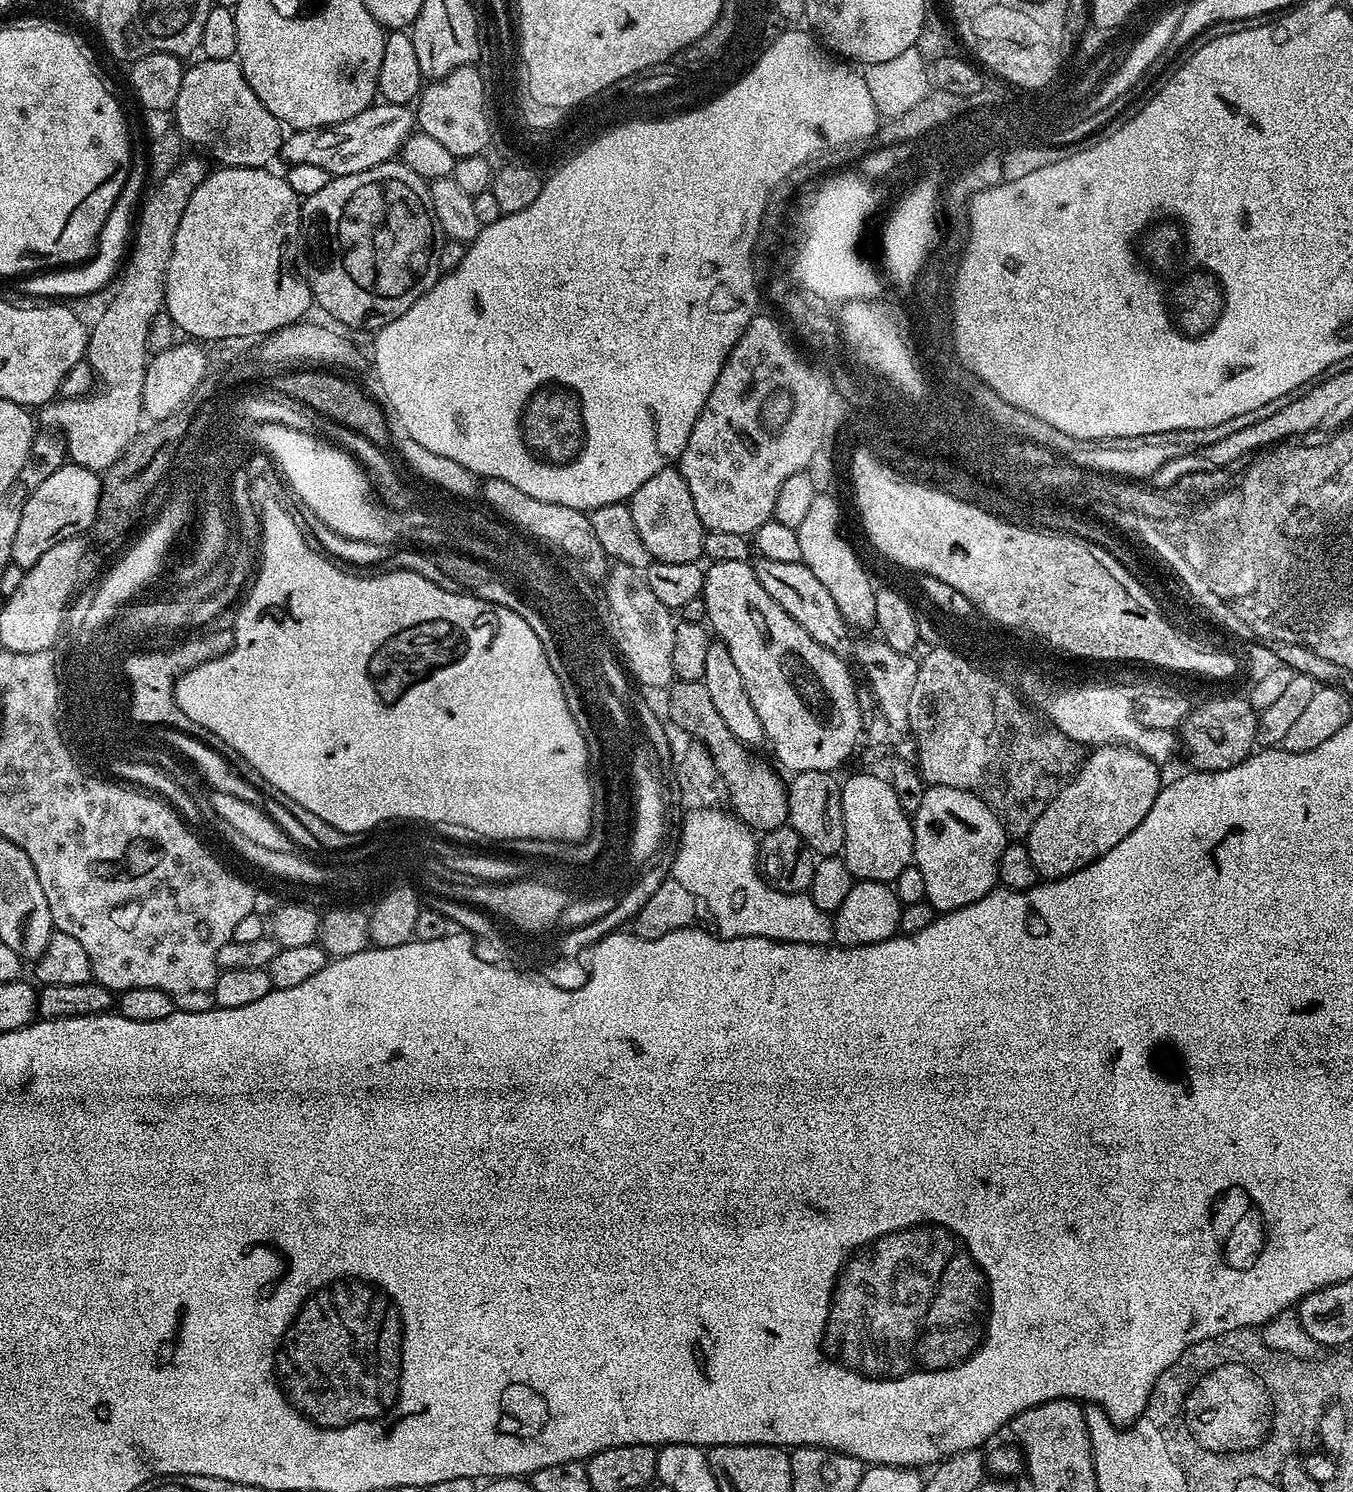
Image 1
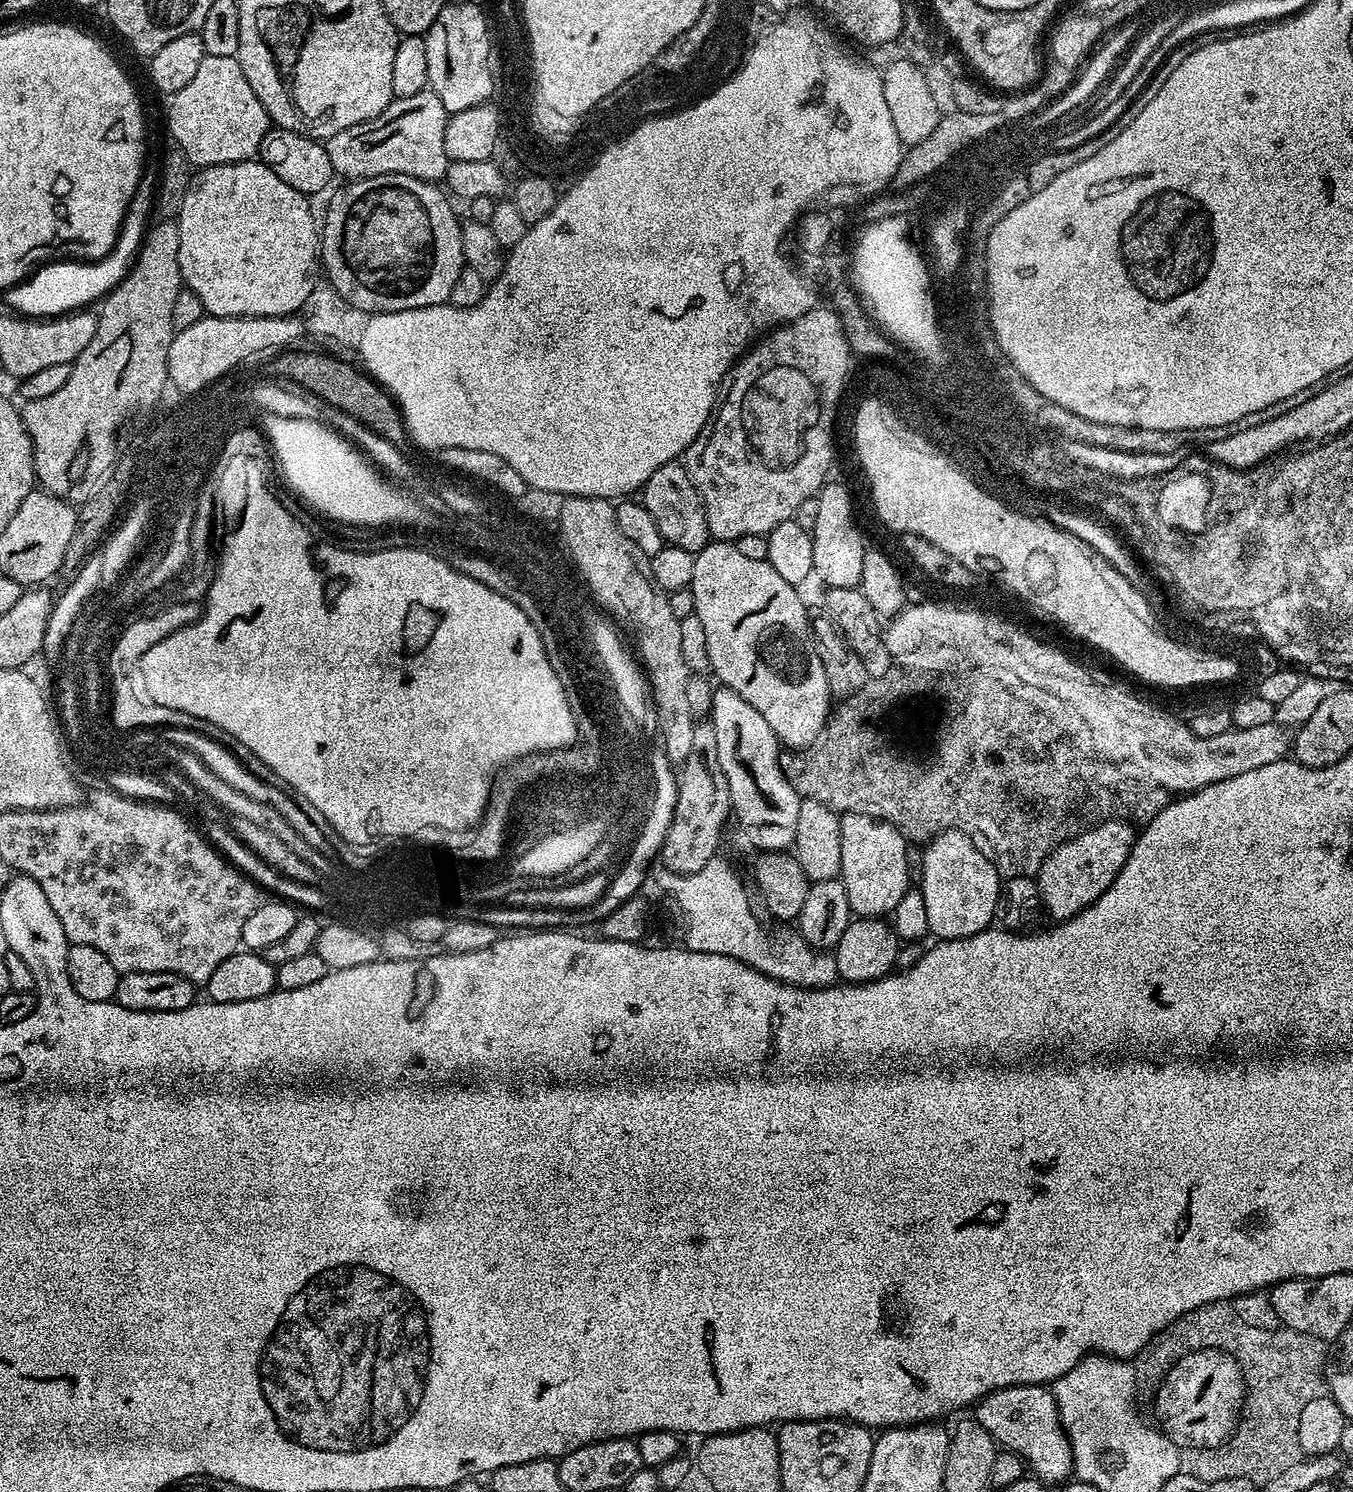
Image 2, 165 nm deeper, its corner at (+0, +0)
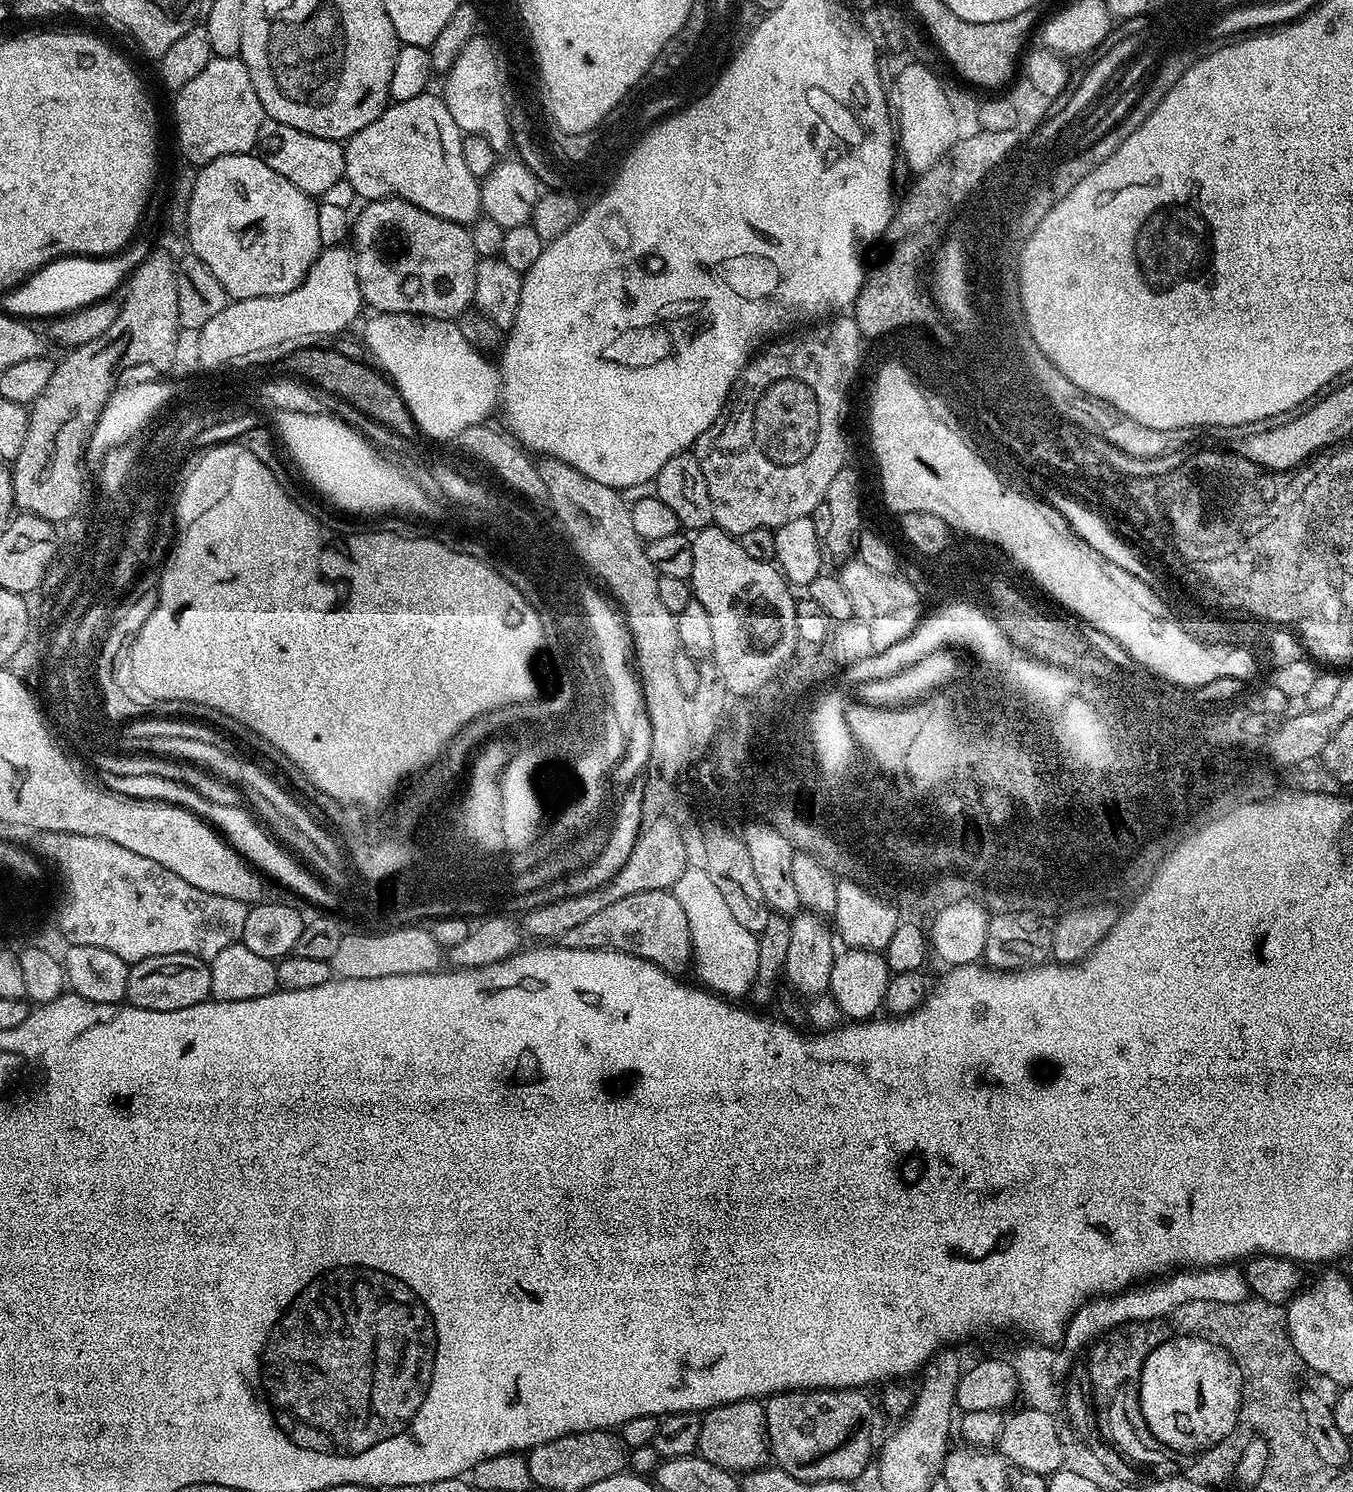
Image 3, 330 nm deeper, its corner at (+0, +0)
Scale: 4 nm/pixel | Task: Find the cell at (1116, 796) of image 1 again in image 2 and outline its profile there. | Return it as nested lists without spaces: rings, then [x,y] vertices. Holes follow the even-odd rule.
[[[1124,818],[1101,819],[1048,853],[1034,881],[1040,889],[1039,903],[1044,912],[1046,910],[1053,916],[1053,921],[1077,916],[1112,885],[1114,878],[1118,878],[1138,835],[1137,829],[1131,827],[1133,825]]]

